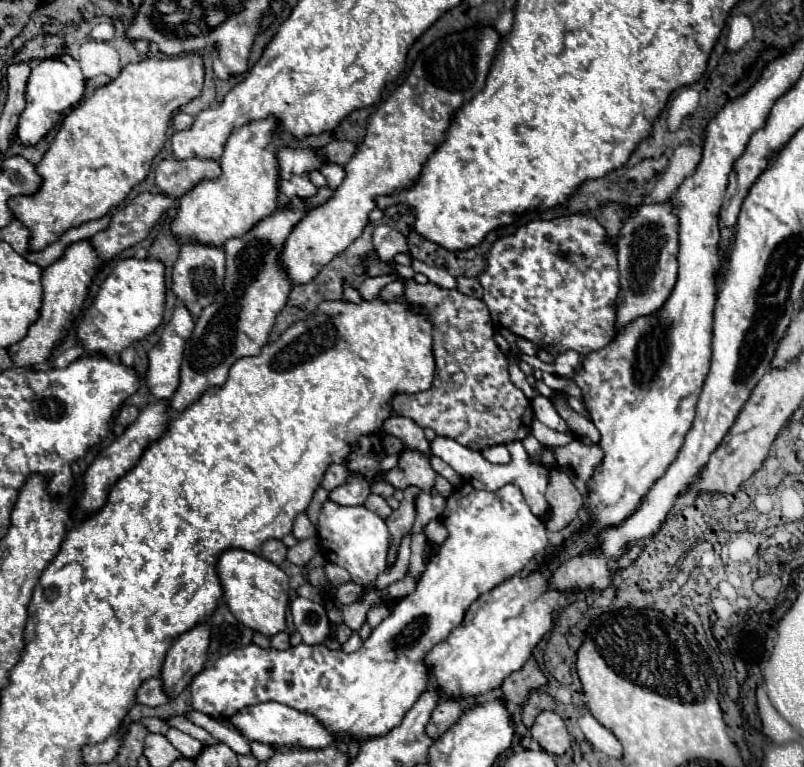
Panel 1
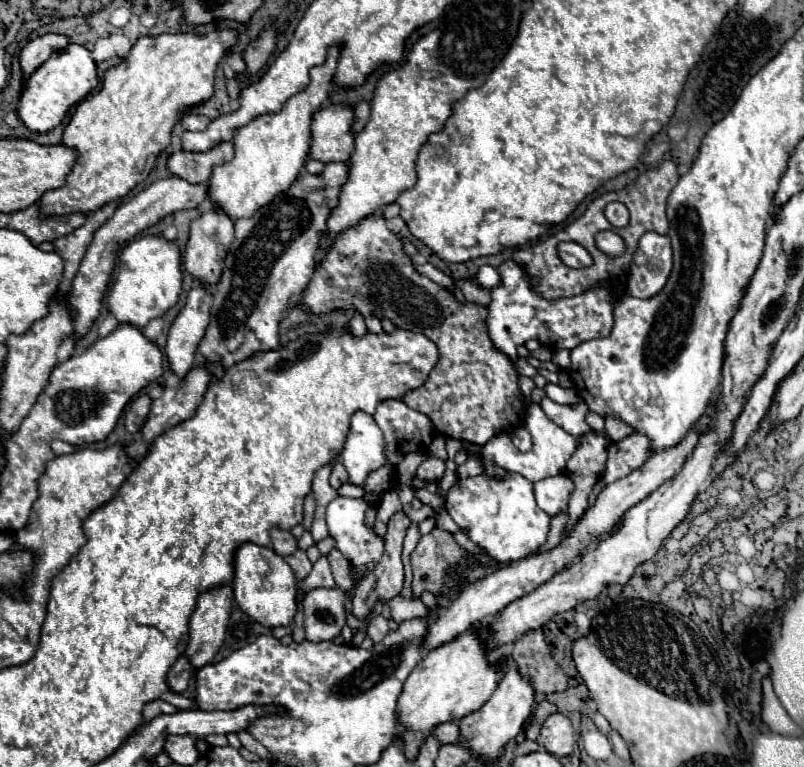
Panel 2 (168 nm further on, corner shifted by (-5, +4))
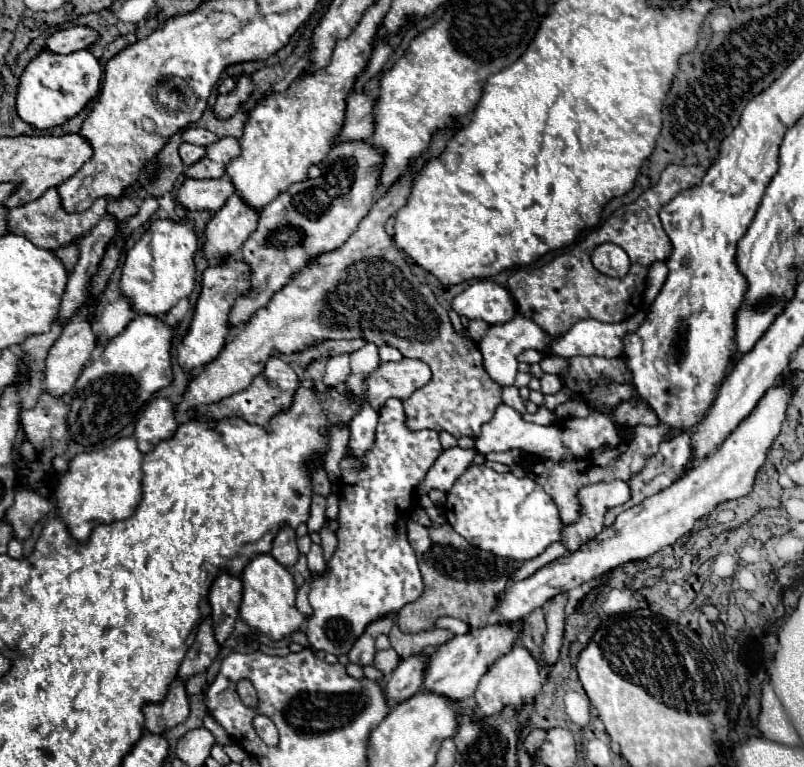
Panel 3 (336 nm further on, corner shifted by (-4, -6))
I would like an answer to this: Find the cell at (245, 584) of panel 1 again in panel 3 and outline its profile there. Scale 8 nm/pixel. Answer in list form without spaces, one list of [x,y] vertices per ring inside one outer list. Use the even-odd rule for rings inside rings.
[[[268,553],[256,555],[242,571],[242,583],[244,583],[244,589],[242,589],[240,617],[250,627],[262,631],[266,637],[270,637],[274,641],[280,641],[302,625],[304,615],[296,609],[294,577],[272,555],[268,555]]]

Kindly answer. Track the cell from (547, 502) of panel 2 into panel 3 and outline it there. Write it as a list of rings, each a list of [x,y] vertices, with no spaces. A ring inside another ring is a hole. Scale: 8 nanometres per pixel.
[[[626,481],[596,483],[584,487],[578,497],[582,499],[582,519],[562,529],[562,543],[570,553],[578,551],[604,531],[606,511],[624,505],[630,499],[630,485]]]

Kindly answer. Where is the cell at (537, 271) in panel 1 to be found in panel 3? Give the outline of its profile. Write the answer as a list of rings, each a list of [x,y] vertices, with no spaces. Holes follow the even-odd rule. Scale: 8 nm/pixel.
[[[518,315],[502,325],[502,327],[490,327],[486,337],[478,343],[478,349],[482,353],[482,361],[484,361],[484,369],[486,373],[492,377],[492,381],[496,381],[500,387],[506,387],[506,383],[514,383],[516,373],[518,373],[518,361],[516,357],[526,351],[526,349],[536,349],[536,351],[544,351],[548,343],[552,343],[554,339],[550,335],[546,335],[534,321],[526,319],[524,315]]]

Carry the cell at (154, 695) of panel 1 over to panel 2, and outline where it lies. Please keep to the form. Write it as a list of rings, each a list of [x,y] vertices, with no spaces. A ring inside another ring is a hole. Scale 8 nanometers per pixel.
[[[181,655],[181,657],[175,661],[175,665],[169,669],[169,673],[167,673],[167,687],[169,687],[171,691],[175,691],[175,693],[185,691],[193,673],[195,673],[193,665],[187,661],[185,655]]]

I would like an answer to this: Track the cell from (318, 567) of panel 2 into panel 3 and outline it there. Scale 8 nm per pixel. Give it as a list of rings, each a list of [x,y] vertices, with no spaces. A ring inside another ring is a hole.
[[[312,543],[312,549],[310,549],[310,553],[308,553],[306,557],[308,557],[308,567],[310,567],[310,571],[324,571],[326,561],[324,561],[324,557],[322,557],[322,547],[320,547],[320,545]]]

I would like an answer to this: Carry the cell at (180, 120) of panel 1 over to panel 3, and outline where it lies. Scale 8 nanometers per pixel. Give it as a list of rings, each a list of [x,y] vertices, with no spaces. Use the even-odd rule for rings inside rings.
[[[188,127],[182,131],[182,139],[186,143],[194,143],[194,145],[202,145],[202,147],[208,147],[212,143],[218,141],[218,137],[214,133],[210,133],[208,129],[198,129],[198,127]]]

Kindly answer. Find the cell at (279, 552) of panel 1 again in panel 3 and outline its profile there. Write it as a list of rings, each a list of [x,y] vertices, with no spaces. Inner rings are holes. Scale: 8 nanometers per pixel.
[[[282,527],[280,529],[280,533],[274,537],[270,555],[278,563],[282,563],[284,567],[290,567],[298,561],[300,553],[298,553],[298,547],[296,547],[296,531],[292,527]]]

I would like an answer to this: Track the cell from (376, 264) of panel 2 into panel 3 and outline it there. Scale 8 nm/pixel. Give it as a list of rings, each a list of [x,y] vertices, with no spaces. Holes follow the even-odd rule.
[[[454,127],[440,129],[440,131],[434,133],[426,155],[420,157],[420,159],[414,159],[410,163],[408,173],[404,173],[396,183],[392,183],[386,189],[386,193],[372,205],[368,215],[360,221],[358,229],[348,237],[348,241],[342,247],[312,257],[304,269],[300,269],[298,273],[294,273],[290,277],[290,281],[268,301],[266,307],[258,309],[248,319],[248,323],[236,327],[236,331],[232,333],[232,337],[224,345],[218,359],[214,359],[210,365],[206,365],[206,369],[190,381],[188,391],[184,395],[184,401],[180,405],[176,405],[178,411],[204,409],[210,403],[216,403],[224,397],[230,397],[238,391],[244,391],[252,383],[252,379],[262,373],[266,361],[270,357],[274,357],[276,353],[284,353],[284,355],[298,353],[298,351],[304,351],[306,347],[312,347],[312,345],[324,341],[324,339],[366,339],[366,341],[370,341],[378,347],[380,345],[396,347],[404,357],[420,359],[432,371],[432,379],[422,389],[414,391],[414,395],[410,399],[404,401],[406,427],[410,431],[434,429],[438,433],[448,431],[456,439],[462,437],[462,435],[478,437],[478,431],[480,431],[482,423],[488,423],[494,417],[496,407],[502,403],[502,399],[500,399],[502,387],[498,387],[498,383],[494,383],[486,375],[486,371],[482,367],[482,355],[478,351],[478,345],[466,333],[458,335],[452,329],[452,323],[448,319],[448,311],[436,301],[430,287],[422,285],[412,275],[412,271],[410,271],[408,263],[404,261],[402,253],[394,247],[392,239],[384,231],[384,223],[400,207],[406,205],[406,201],[410,197],[410,191],[412,191],[412,181],[418,175],[418,169],[428,159],[438,157],[444,151],[446,141],[452,137],[452,131],[454,131]]]

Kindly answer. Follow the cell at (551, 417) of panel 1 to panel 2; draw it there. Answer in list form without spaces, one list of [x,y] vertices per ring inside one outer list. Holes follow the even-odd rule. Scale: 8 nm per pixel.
[[[577,403],[577,413],[569,413],[569,409],[565,405],[561,405],[559,409],[559,417],[557,421],[563,425],[565,431],[569,431],[575,437],[585,435],[591,427],[585,423],[585,415],[587,415],[587,405],[585,403]]]

